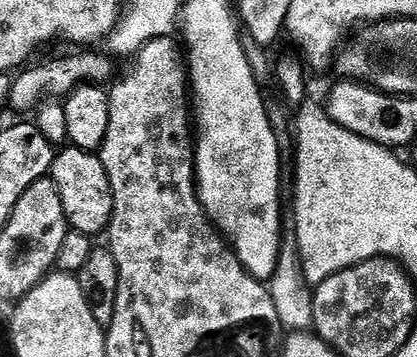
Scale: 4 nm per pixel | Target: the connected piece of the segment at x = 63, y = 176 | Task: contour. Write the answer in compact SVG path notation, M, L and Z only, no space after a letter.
M71 145L63 146L55 154L49 178L53 179L56 189L60 189L60 201L64 201L66 221L73 230L98 237L101 231L103 234L109 228L114 212L114 194L112 181L108 181L108 173L102 164L101 154Z

